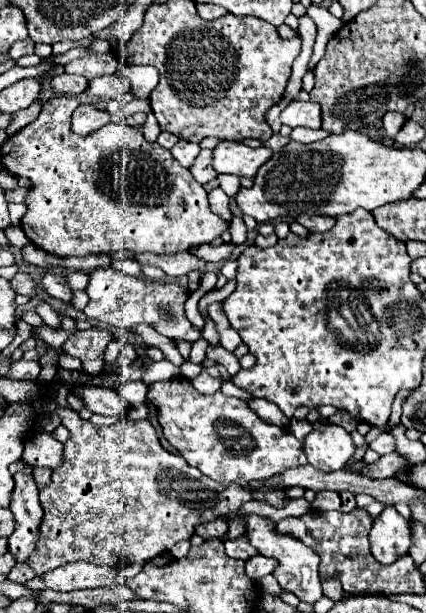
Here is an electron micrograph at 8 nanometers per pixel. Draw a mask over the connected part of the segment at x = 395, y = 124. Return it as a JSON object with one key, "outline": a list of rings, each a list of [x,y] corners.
{"outline":[[[387,112],[387,114],[383,116],[383,130],[385,130],[385,134],[387,134],[389,138],[395,138],[395,134],[401,130],[401,126],[403,126],[405,120],[407,120],[407,118],[405,118],[401,112]]]}

